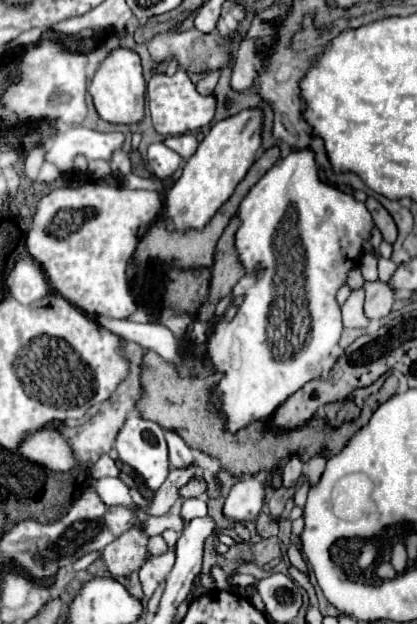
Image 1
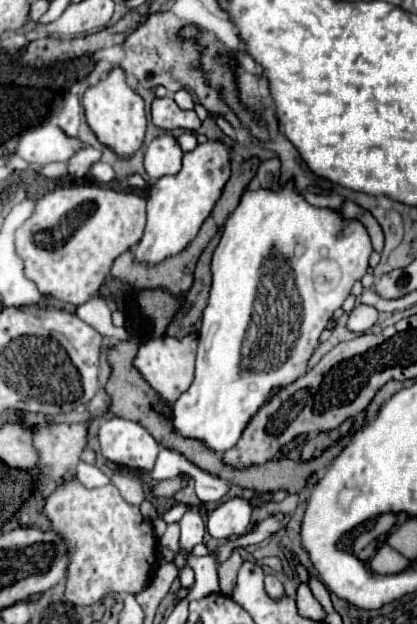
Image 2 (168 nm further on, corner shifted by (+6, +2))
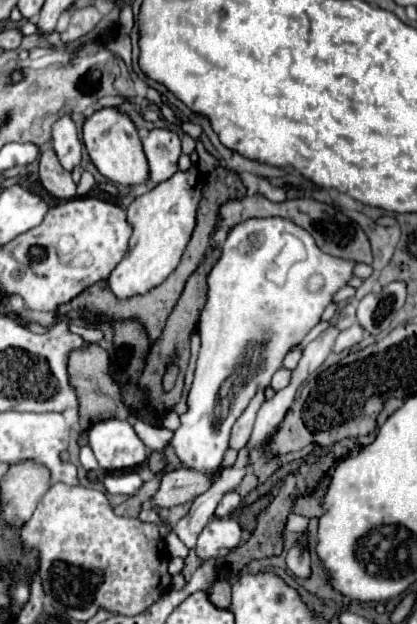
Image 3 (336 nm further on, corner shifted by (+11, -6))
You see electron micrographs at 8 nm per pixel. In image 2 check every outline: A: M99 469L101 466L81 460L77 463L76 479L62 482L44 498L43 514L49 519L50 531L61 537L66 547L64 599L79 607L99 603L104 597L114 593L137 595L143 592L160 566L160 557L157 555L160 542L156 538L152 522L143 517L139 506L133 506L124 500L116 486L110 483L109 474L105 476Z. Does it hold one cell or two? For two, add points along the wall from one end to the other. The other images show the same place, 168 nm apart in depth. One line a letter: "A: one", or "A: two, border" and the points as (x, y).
A: two, border (76, 479), (90, 488), (109, 483)

